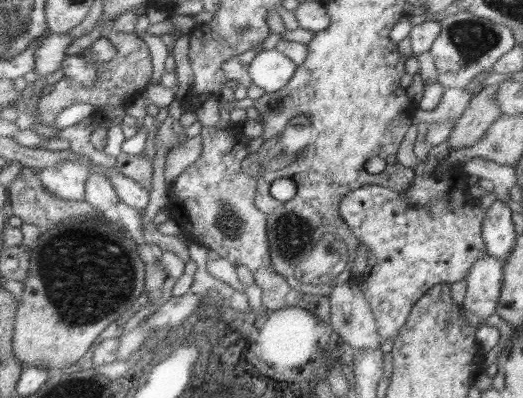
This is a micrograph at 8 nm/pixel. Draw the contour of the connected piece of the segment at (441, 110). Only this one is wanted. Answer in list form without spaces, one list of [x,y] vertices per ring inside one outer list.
[[[442,89],[442,96],[438,105],[434,106],[429,112],[414,110],[411,123],[426,123],[426,125],[435,125],[436,123],[444,123],[449,119],[457,119],[459,115],[466,109],[471,95],[468,89]]]

